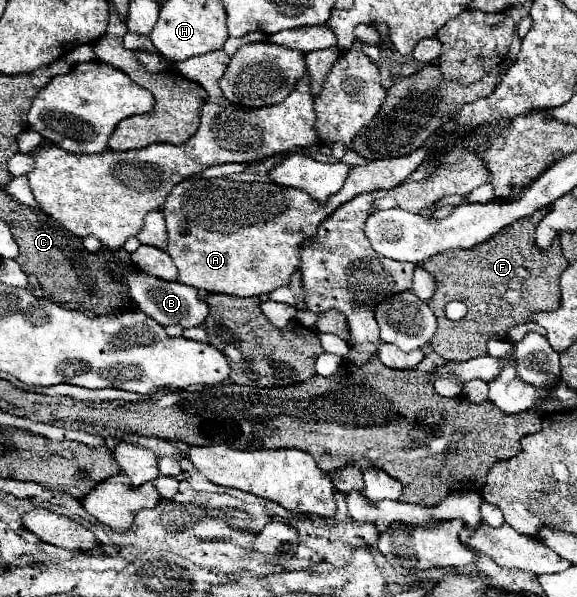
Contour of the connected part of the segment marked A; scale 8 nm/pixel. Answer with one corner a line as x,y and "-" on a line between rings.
422,146
400,158
352,166
346,184
340,192
330,196
326,206
318,204
302,190
282,188
272,182
248,184
224,178
186,178
172,188
162,206
168,226
166,252
178,268
178,282
210,294
244,298
286,286
298,268
300,244
316,234
316,228
324,218
358,194
390,190
402,184
428,154
428,146

